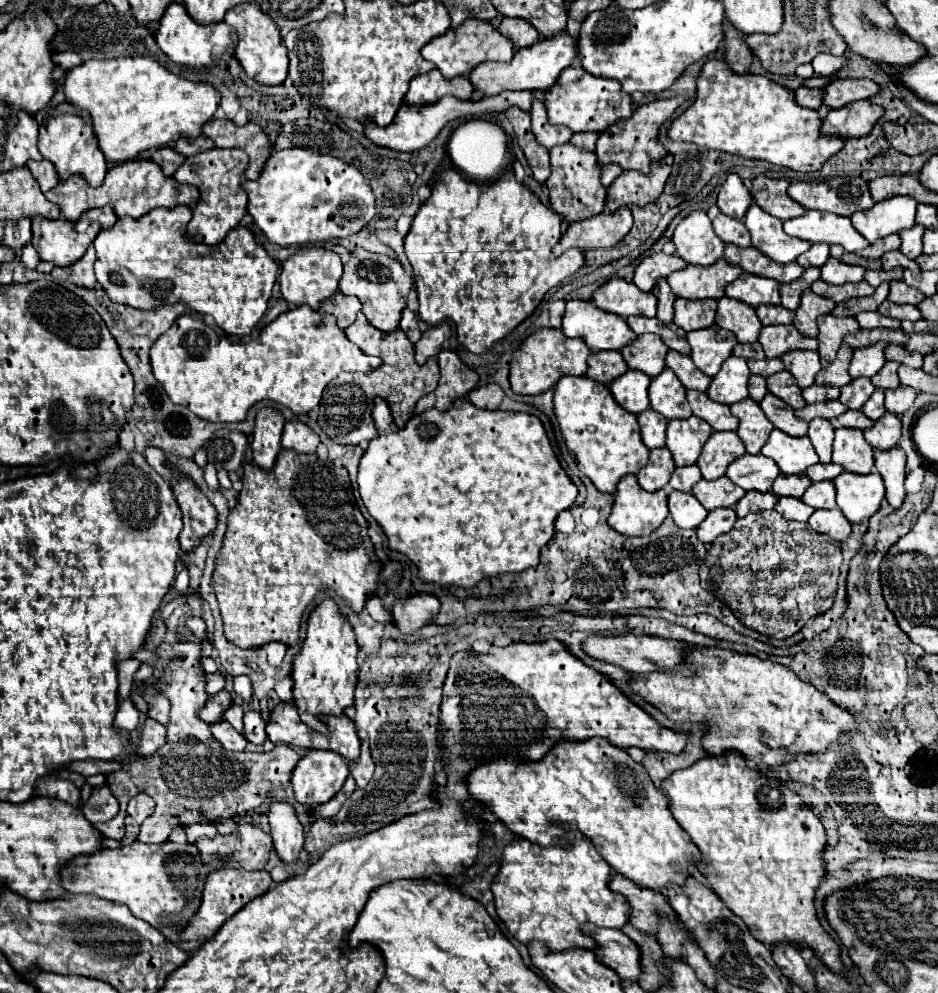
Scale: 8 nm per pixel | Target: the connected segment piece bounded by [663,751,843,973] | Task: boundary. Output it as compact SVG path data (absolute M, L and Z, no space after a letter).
M725 751L717 757L703 757L687 769L673 771L663 781L663 793L669 799L669 811L677 823L691 835L693 843L701 851L699 873L707 879L713 893L749 927L751 935L765 945L777 943L805 943L809 945L823 963L839 973L843 963L839 959L839 945L821 927L813 895L819 887L825 863L819 859L825 849L825 827L815 813L799 801L799 795L789 787L767 779L753 769L739 751Z

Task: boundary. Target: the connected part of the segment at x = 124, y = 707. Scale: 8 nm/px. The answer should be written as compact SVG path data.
M131 699L121 700L114 719L113 725L115 730L126 730L128 733L131 733L138 725L139 714L140 712L135 708Z

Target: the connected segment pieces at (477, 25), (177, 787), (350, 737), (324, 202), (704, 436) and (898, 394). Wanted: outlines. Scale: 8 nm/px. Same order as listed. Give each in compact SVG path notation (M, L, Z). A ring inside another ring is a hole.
M471 17L471 19L465 19L459 27L447 29L439 37L431 39L421 49L421 53L431 63L435 63L435 67L449 79L449 77L457 77L457 75L467 77L471 73L471 69L483 61L503 61L503 63L511 61L513 53L515 53L515 45L511 43L509 37L499 33L489 21L481 21L481 19Z
M193 633L181 635L173 645L175 655L171 663L165 667L159 683L155 683L155 689L171 701L165 747L151 757L125 757L121 761L123 767L107 775L107 783L121 807L115 819L93 823L103 837L117 841L123 837L127 801L137 793L147 793L155 801L155 813L143 821L139 841L163 843L175 827L213 823L215 819L237 819L265 803L273 789L289 785L291 773L299 761L293 747L275 745L269 753L231 753L215 743L209 725L199 719L199 707L207 701L201 643L203 639Z
M321 715L319 719L327 725L329 749L339 753L347 761L355 761L359 757L359 737L353 721L345 715Z
M299 147L277 151L257 181L245 181L249 215L265 237L281 247L307 241L329 241L359 233L375 215L375 195L361 171L343 159L309 153Z
M689 417L683 421L669 421L667 425L667 449L673 455L677 467L693 465L701 453L701 447L713 433L711 425L699 417Z
M901 385L897 389L887 389L885 391L885 409L895 415L903 415L911 407L915 397L917 397L917 391L911 387L905 387L905 385Z

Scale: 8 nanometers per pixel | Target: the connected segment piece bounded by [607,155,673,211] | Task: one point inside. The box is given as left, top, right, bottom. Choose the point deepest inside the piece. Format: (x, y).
(631, 188)

